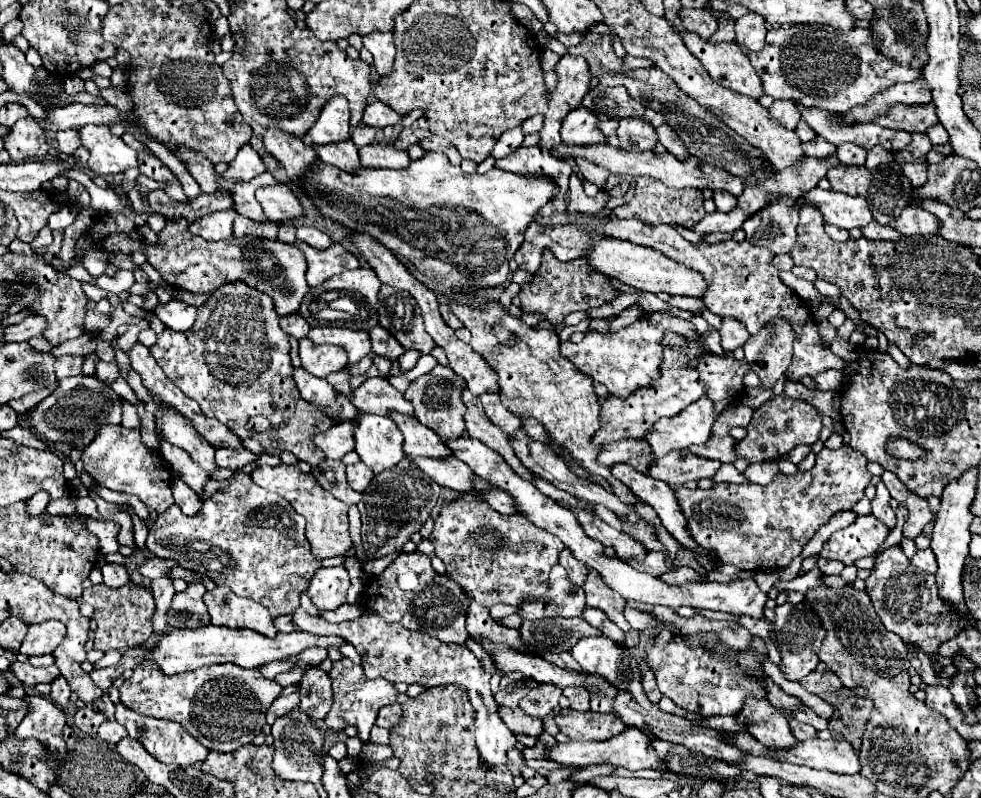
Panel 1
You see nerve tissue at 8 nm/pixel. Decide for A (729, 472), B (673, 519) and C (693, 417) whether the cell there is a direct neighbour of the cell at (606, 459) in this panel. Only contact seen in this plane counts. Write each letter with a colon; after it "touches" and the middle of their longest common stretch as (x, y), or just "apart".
A: apart
B: touches (631, 466)
C: touches (648, 447)

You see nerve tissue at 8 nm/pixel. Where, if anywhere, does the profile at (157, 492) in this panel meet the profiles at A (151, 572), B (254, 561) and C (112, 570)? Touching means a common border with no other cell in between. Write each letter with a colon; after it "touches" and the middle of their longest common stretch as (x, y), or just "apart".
A: apart
B: touches (166, 510)
C: apart

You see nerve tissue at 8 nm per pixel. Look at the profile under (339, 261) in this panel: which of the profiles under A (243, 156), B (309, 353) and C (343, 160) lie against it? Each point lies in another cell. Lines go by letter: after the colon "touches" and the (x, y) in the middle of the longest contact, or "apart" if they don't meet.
A: apart
B: apart
C: apart

